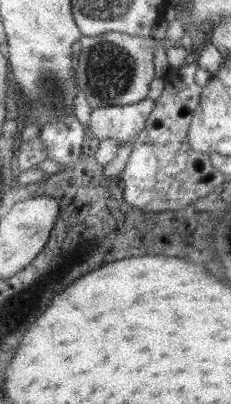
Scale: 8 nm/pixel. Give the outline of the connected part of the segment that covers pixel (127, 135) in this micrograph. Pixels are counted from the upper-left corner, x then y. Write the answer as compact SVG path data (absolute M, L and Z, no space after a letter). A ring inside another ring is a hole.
M147 97L139 103L122 106L94 108L90 117L90 130L95 138L113 139L121 144L133 141L145 128L156 101Z

